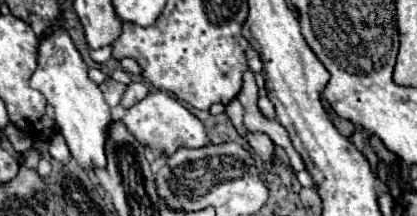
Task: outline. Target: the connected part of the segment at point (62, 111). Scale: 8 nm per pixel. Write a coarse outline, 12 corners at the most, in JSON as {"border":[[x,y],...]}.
{"border":[[60,25],[38,41],[30,85],[72,157],[106,167],[112,121]]}

